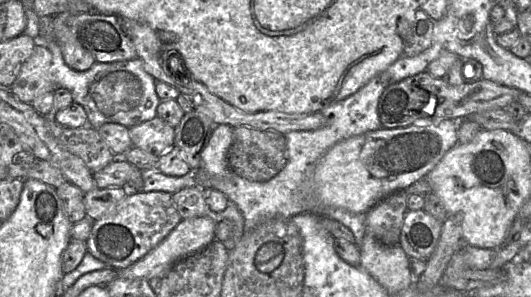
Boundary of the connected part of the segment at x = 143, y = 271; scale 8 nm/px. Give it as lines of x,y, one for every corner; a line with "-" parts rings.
213,215
182,219
179,224
153,249
132,265
117,270
118,278
151,280
164,276
179,260
200,251
215,240
216,221

